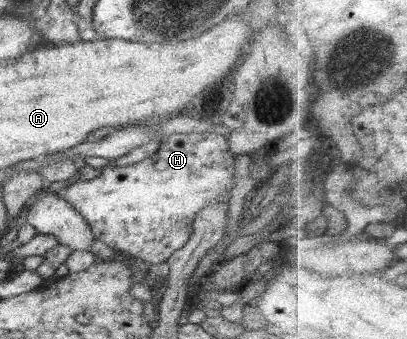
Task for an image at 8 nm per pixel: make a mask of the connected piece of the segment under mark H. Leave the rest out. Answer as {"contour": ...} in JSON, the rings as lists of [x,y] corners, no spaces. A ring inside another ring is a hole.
{"contour":[[[174,133],[162,141],[159,149],[150,157],[132,165],[110,164],[90,181],[78,180],[61,188],[57,196],[73,205],[73,208],[88,222],[95,239],[118,252],[140,257],[146,264],[156,264],[167,259],[186,245],[192,235],[192,219],[202,207],[210,205],[218,195],[230,189],[234,183],[234,154],[228,151],[228,141],[222,135],[212,133]]]}

